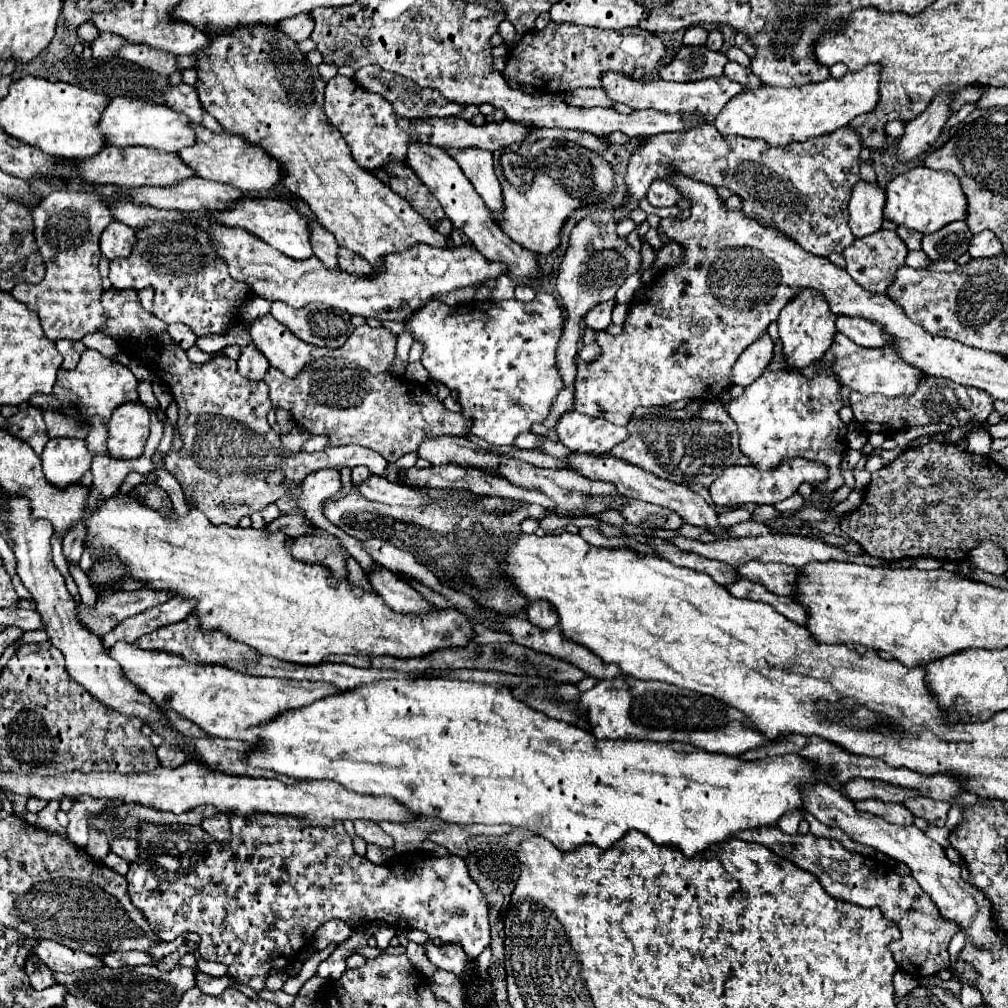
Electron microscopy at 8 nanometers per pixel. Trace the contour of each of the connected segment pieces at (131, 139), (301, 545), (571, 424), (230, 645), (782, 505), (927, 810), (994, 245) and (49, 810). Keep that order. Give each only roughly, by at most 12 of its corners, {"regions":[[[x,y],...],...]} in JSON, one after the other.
{"regions":[[[114,97],[98,129],[106,145],[176,153],[194,143],[166,105]],[[332,533],[288,537],[294,559],[330,569],[330,583],[348,579],[350,553]],[[576,411],[554,431],[570,451],[608,453],[626,427]],[[198,619],[140,637],[142,649],[224,665],[254,659],[248,645],[224,633],[202,633]],[[799,493],[773,504],[781,514],[795,512],[803,507]],[[928,797],[906,801],[916,817],[936,827],[946,825],[950,803]],[[992,231],[972,237],[972,257],[994,257],[1002,253],[1002,243]],[[50,801],[36,813],[36,827],[68,837],[56,821],[58,801]]]}

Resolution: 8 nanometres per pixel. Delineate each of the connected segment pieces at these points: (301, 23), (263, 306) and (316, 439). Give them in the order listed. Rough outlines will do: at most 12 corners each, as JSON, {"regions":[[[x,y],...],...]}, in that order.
{"regions":[[[310,13],[278,23],[286,37],[304,41],[314,29]],[[252,296],[240,307],[246,323],[269,313],[272,302]],[[312,436],[302,451],[312,453],[326,448],[326,436]]]}

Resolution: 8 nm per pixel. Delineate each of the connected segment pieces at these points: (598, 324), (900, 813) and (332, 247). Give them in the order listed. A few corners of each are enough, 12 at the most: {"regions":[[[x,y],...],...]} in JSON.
{"regions":[[[614,299],[586,313],[584,323],[592,329],[606,329]],[[878,799],[858,801],[856,809],[874,813],[896,825],[916,819],[902,803]],[[308,221],[314,255],[330,269],[338,269],[338,243],[316,221]]]}

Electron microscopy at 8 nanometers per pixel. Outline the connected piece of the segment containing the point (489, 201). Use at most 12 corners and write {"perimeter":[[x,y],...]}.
{"perimeter":[[478,147],[446,151],[488,209],[502,209],[492,153]]}

